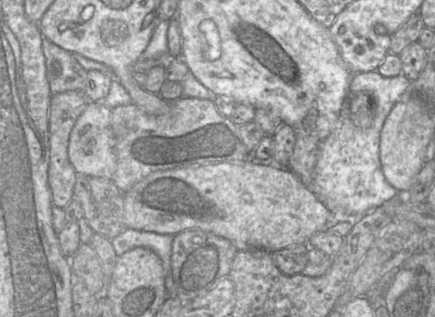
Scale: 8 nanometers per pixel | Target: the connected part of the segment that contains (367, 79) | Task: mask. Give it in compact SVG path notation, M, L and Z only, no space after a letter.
M377 71L355 73L349 85L339 118L332 133L320 142L313 170L311 191L328 208L337 220L351 220L361 217L377 206L393 198L398 191L386 180L380 163L380 133L384 121L394 105L411 87L413 81L404 75L383 77Z

